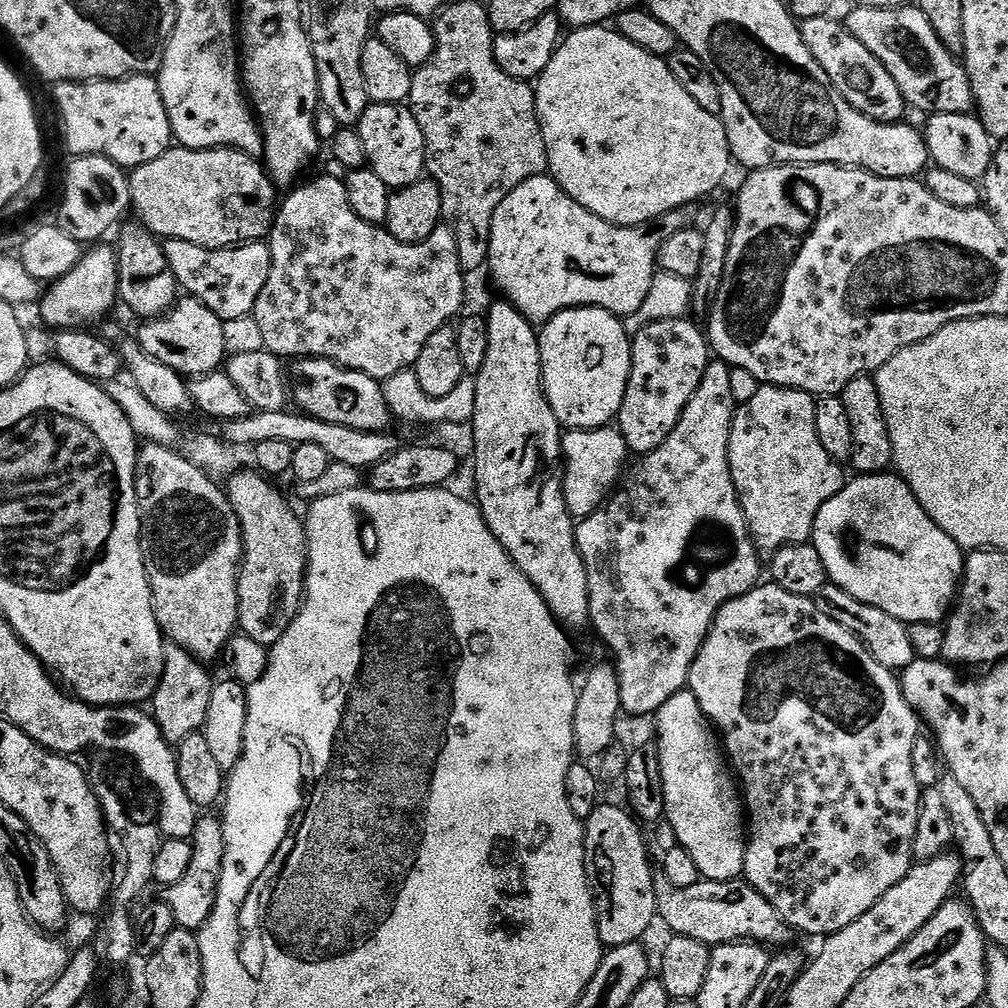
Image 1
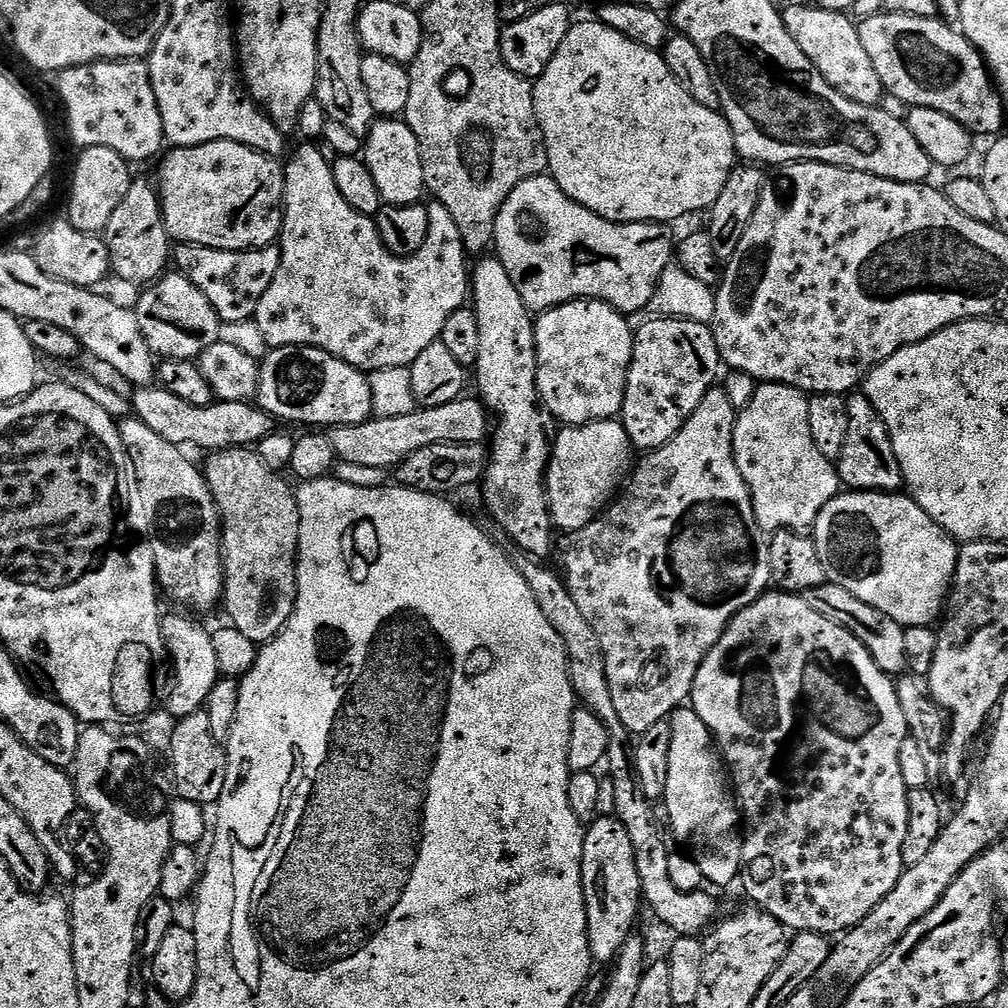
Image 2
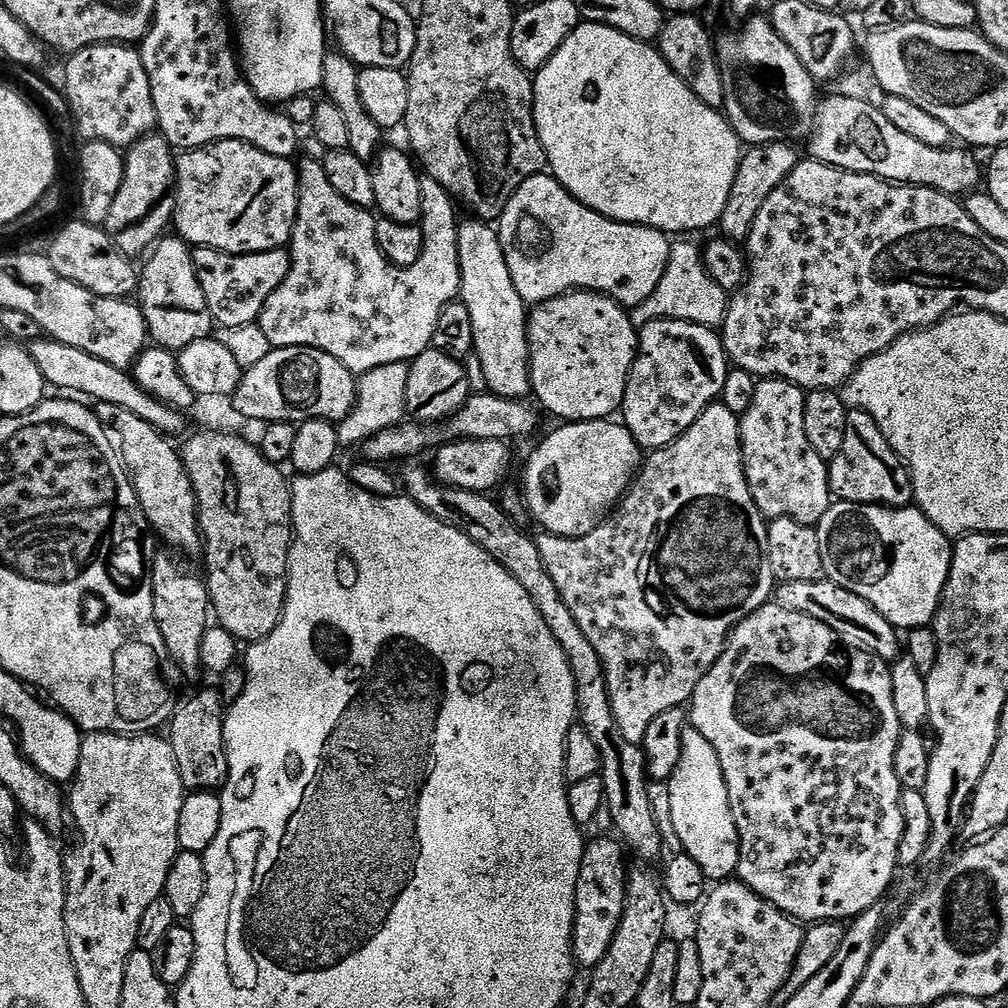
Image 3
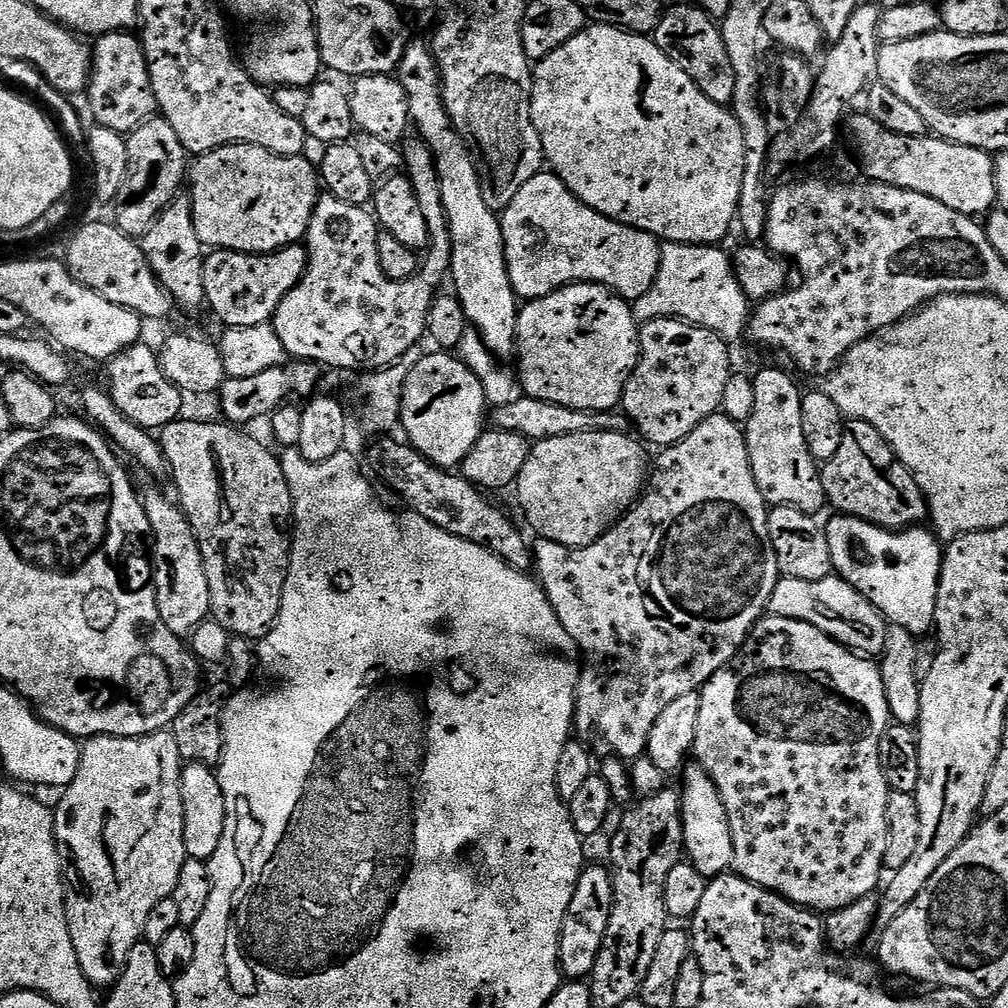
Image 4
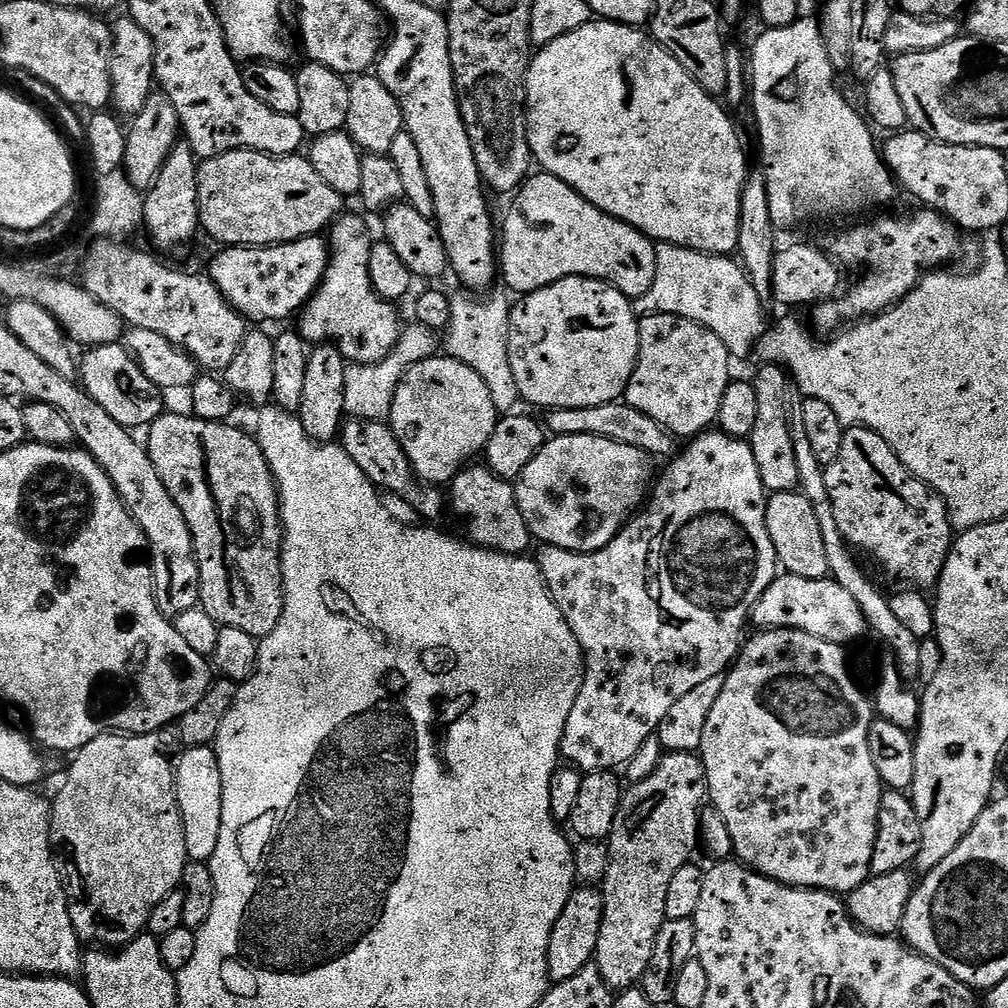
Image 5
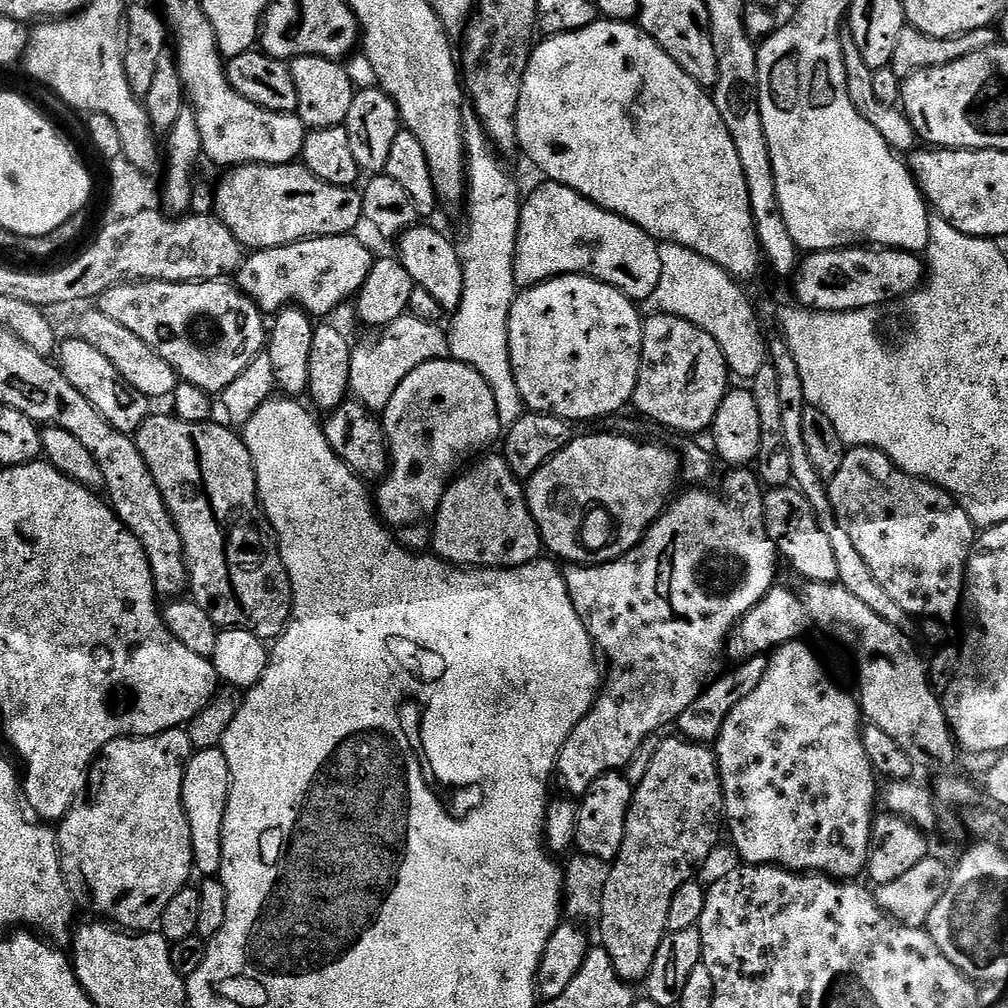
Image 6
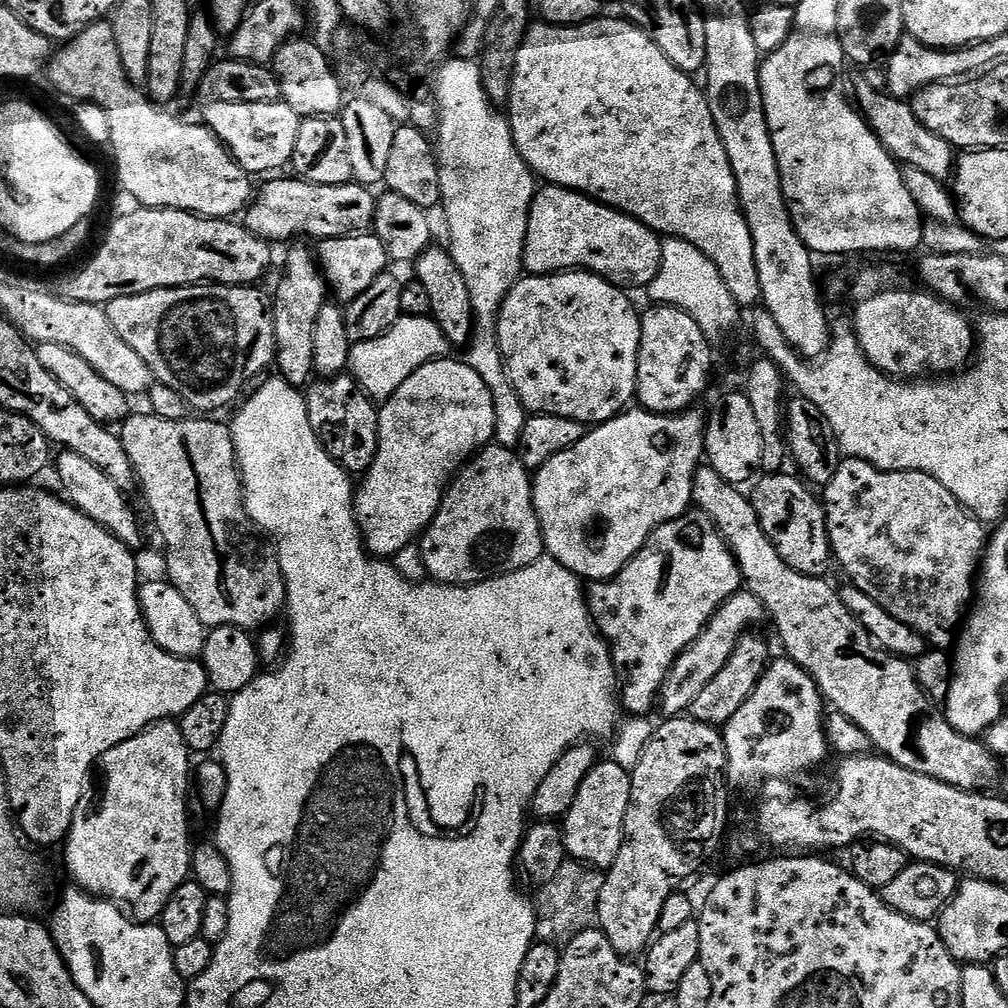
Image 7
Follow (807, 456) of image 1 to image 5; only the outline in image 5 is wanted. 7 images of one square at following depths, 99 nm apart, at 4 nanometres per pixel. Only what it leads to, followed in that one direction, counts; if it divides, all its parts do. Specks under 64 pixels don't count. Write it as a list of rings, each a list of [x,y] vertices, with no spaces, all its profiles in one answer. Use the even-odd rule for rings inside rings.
[[[766,364],[755,369],[754,383],[758,394],[758,422],[754,422],[754,430],[750,443],[754,450],[754,462],[758,462],[758,474],[762,474],[762,482],[769,493],[791,492],[799,489],[800,480],[798,464],[795,461],[794,442],[791,441],[789,428],[788,388],[790,377],[778,364]]]

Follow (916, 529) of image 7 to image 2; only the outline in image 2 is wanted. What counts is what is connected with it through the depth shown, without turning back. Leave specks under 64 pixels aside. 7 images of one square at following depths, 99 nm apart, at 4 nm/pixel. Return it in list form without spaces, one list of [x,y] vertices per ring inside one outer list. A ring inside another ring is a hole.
[[[856,390],[847,397],[850,410],[850,431],[846,434],[846,446],[838,461],[841,485],[853,492],[900,492],[904,488],[902,470],[898,458],[894,458],[894,446],[886,430],[886,422],[874,410],[870,398]]]

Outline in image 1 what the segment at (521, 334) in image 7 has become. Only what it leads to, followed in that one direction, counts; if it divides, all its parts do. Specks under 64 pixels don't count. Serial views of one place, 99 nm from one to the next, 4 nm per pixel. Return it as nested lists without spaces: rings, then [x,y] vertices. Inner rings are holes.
[[[571,308],[543,325],[539,337],[544,396],[565,429],[603,428],[619,417],[632,369],[630,332],[620,324],[621,317],[605,308]]]

